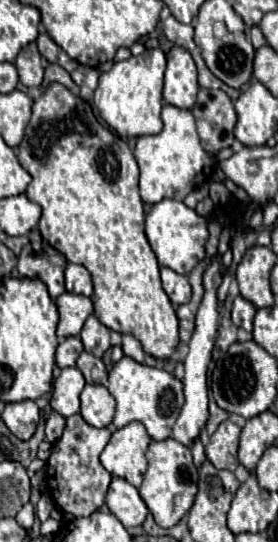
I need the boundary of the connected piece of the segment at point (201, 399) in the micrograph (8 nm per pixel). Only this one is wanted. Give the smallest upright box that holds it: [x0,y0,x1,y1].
[172,256,222,446]

